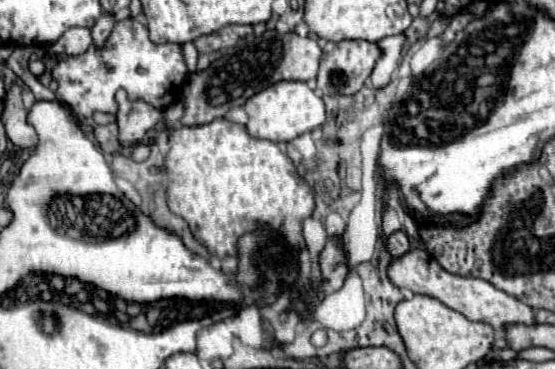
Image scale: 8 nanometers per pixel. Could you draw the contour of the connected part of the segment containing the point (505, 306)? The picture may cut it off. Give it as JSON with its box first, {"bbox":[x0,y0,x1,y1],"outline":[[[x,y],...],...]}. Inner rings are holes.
{"bbox":[389,247,535,331],"outline":[[[423,247],[411,249],[405,253],[401,259],[393,259],[389,267],[389,279],[399,287],[399,289],[409,289],[413,293],[429,295],[439,299],[443,305],[451,307],[453,311],[459,311],[471,321],[481,321],[491,325],[497,331],[505,331],[507,325],[535,325],[535,311],[521,303],[519,299],[495,289],[491,283],[483,279],[473,279],[473,277],[459,277],[453,273],[447,273]]]}

